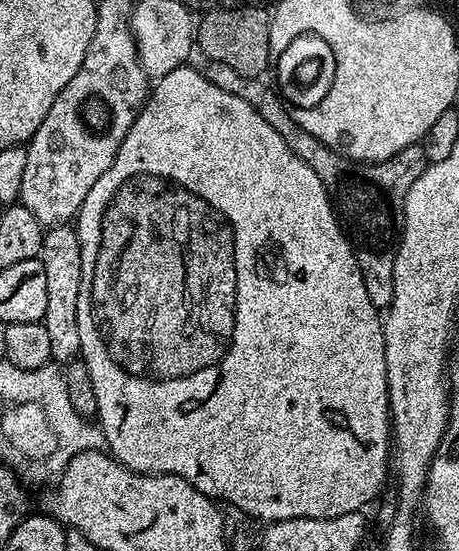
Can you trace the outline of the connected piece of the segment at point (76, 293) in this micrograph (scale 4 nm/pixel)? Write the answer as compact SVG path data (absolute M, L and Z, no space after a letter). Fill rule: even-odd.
M70 223L48 227L38 259L45 266L46 305L41 323L49 333L51 359L64 366L80 355L81 330L77 330L77 298L81 298L81 242Z

